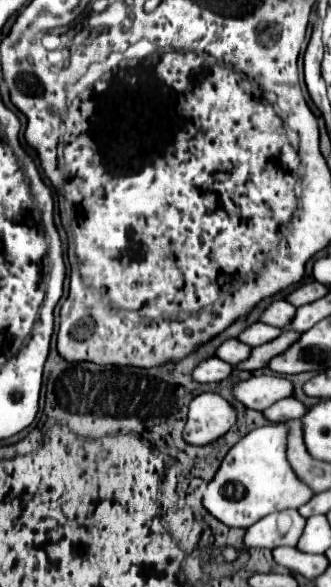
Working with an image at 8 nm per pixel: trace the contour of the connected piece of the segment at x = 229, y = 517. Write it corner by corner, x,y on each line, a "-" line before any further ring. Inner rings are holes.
268,425
250,431
224,457
216,477
208,483
204,493
204,507
228,527
250,527
262,517
282,511
298,509
312,499
312,489
298,479
286,459
288,427

